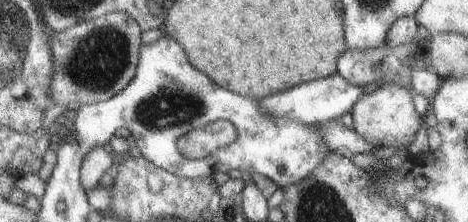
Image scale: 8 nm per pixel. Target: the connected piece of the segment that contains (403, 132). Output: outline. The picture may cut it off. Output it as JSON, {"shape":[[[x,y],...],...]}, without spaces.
{"shape":[[[378,84],[373,92],[362,94],[350,108],[353,131],[374,146],[408,146],[423,120],[414,109],[413,92],[398,84]]]}

